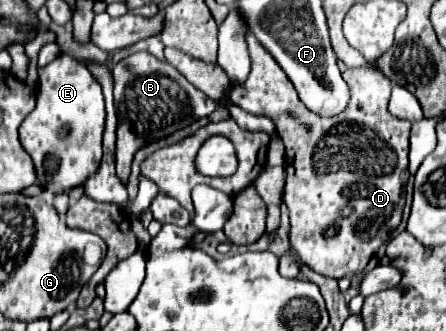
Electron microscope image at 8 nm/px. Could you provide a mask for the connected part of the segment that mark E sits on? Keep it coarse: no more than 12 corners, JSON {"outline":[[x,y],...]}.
{"outline":[[83,63],[39,69],[19,129],[57,195],[99,167],[103,93]]}

